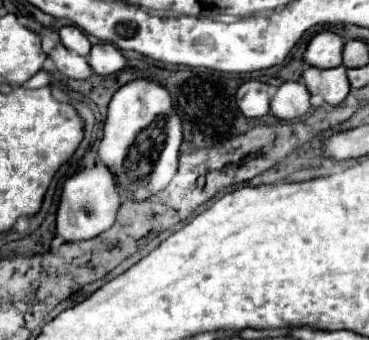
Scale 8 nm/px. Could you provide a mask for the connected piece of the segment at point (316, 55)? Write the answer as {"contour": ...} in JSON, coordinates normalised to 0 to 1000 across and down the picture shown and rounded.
{"contour":[[[873,91],[840,121],[824,156],[824,179],[829,191],[867,203],[916,197],[927,191],[927,138],[932,138],[932,115],[916,97]]]}

